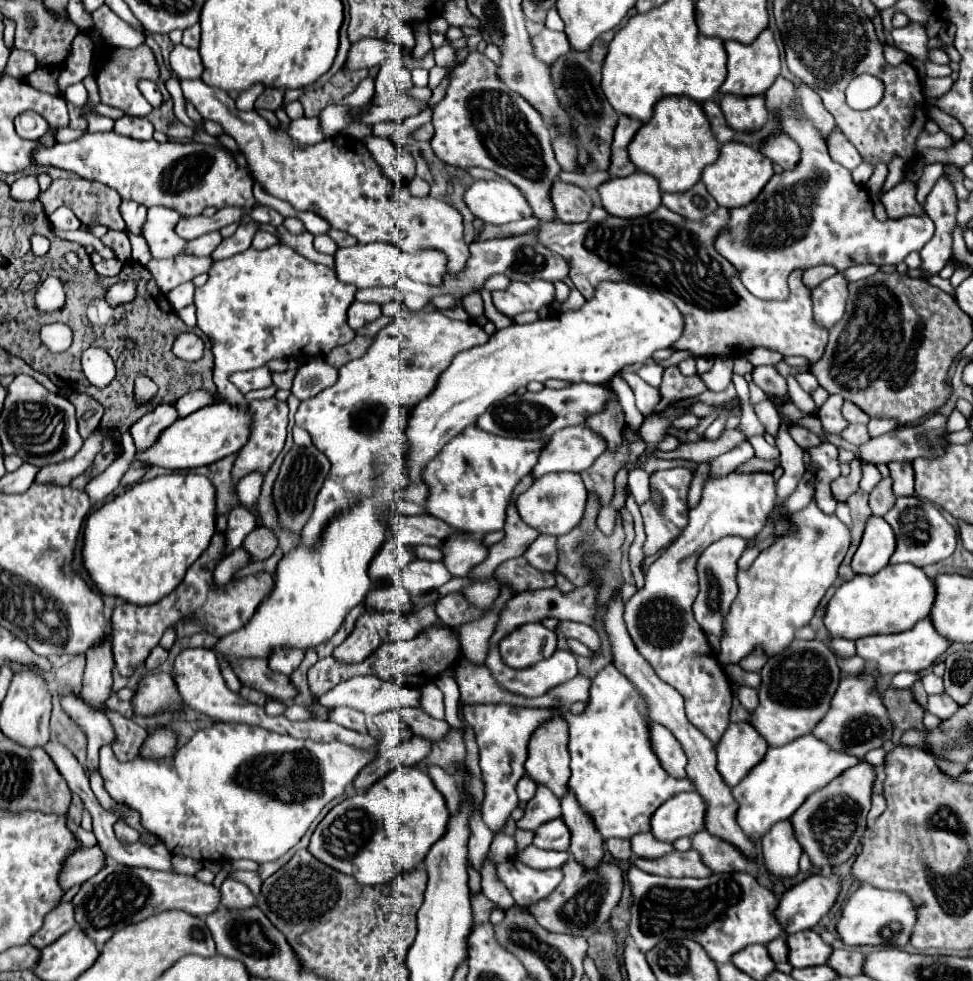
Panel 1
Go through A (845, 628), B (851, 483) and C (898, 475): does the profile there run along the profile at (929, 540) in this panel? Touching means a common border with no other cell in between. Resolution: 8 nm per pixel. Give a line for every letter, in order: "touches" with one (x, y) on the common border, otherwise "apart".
A: touches (906, 562)
B: apart
C: touches (905, 496)

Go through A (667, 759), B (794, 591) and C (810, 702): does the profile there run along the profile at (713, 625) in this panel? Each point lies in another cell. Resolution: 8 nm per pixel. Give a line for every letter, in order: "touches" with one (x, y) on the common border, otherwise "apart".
A: apart
B: touches (731, 603)
C: apart

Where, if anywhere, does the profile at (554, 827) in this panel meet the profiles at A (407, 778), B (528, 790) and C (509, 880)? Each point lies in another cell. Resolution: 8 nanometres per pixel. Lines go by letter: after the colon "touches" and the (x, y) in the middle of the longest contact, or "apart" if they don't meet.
A: apart
B: apart
C: apart

